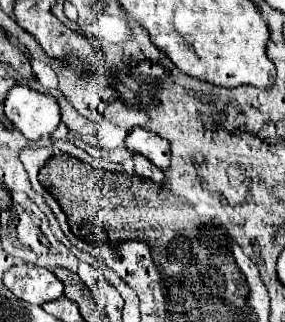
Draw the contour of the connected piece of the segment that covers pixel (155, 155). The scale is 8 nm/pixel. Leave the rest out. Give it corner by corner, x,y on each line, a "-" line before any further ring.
135,126
125,138
125,146
135,154
139,152
141,156
145,156
157,168
161,168
161,170
169,168
169,160
171,160
169,142
165,138
161,138
159,134
145,130
141,126

